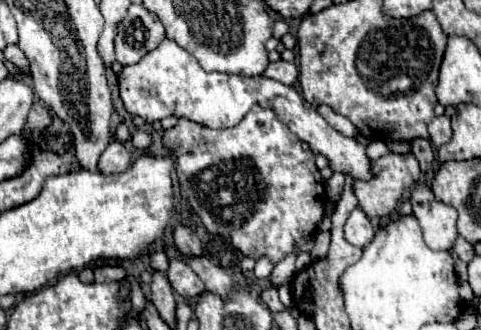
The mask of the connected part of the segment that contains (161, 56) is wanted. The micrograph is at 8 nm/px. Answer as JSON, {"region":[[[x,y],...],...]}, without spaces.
{"region":[[[163,39],[157,49],[147,53],[139,63],[123,67],[117,75],[119,95],[127,113],[139,115],[147,123],[161,121],[169,115],[187,117],[193,123],[205,125],[209,129],[227,129],[237,125],[253,105],[269,107],[301,141],[305,141],[311,151],[321,153],[329,159],[333,171],[351,173],[355,179],[371,179],[371,161],[365,157],[365,145],[337,133],[297,91],[289,85],[273,81],[269,77],[241,77],[227,73],[207,73],[199,61],[179,47],[171,39]]]}

